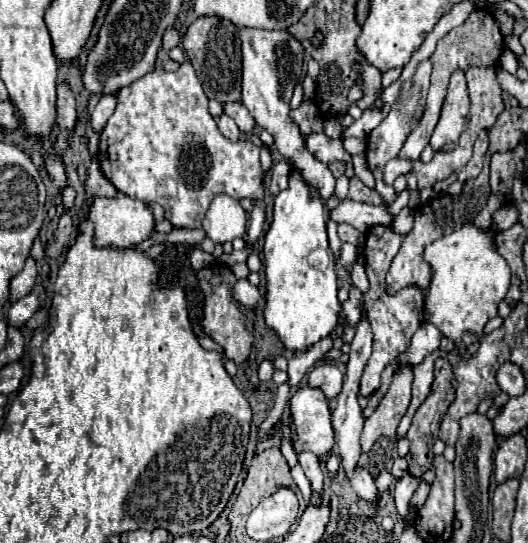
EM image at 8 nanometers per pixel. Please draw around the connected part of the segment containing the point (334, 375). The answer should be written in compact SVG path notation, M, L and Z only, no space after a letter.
M318 364L308 374L308 384L322 388L322 392L326 394L328 400L332 400L340 394L342 380L344 380L344 374L334 364Z

